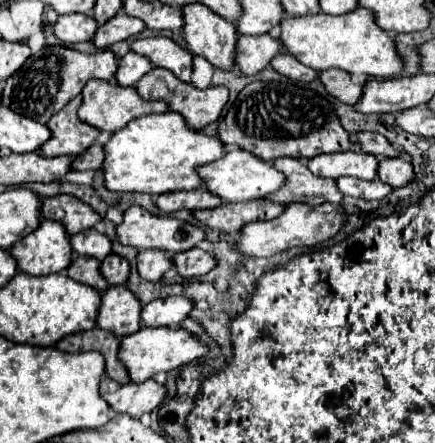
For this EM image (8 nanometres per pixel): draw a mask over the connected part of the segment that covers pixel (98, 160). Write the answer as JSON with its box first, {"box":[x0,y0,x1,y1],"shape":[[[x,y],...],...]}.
{"box":[73,144,105,170],"shape":[[[93,144],[85,154],[77,156],[73,162],[73,170],[99,170],[105,160],[105,150],[103,144]]]}

